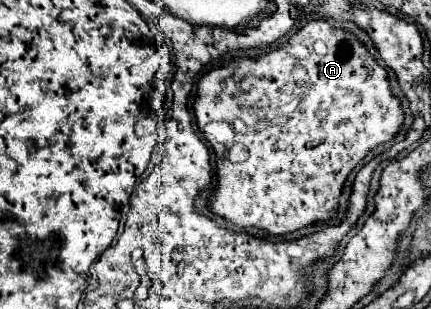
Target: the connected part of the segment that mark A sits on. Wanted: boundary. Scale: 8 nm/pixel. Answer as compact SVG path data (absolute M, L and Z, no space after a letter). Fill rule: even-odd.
M324 20L308 22L294 36L290 36L290 40L284 46L280 46L278 50L262 54L260 58L236 58L236 60L226 62L222 68L214 68L208 74L204 74L200 84L198 84L198 98L194 102L194 114L196 114L196 122L198 122L198 128L200 128L202 136L210 142L210 146L216 154L218 186L212 194L212 212L236 222L238 226L264 228L272 236L280 236L280 234L288 234L288 232L306 228L316 220L330 220L332 214L338 208L338 196L340 196L340 190L342 190L350 170L368 154L368 150L388 142L404 122L400 102L390 92L390 86L388 86L388 80L386 80L386 70L376 64L372 54L368 54L368 50L356 40L356 36L352 36L344 30L332 28ZM276 118L286 118L286 124L284 126L270 126L270 128L260 130L260 132L254 130L256 122L276 120Z

